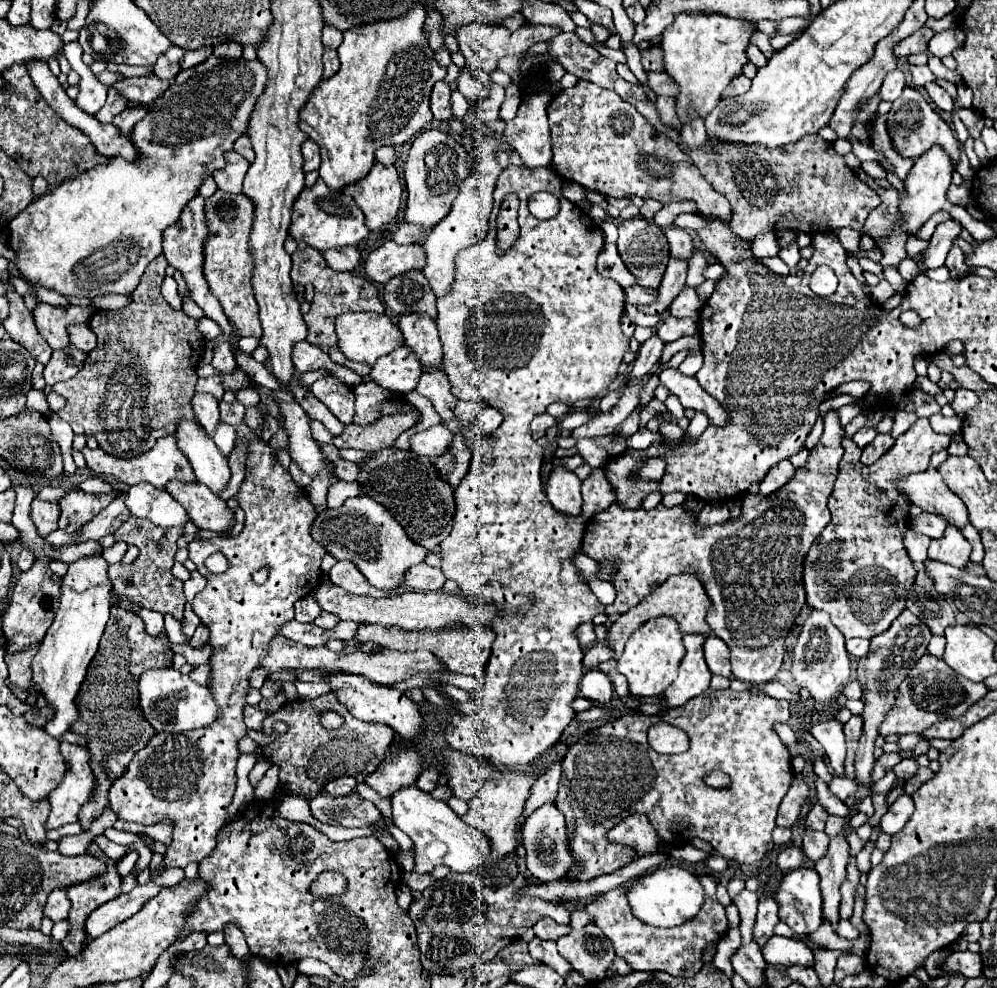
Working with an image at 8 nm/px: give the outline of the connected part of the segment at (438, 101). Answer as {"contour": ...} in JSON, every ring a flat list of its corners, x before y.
{"contour":[[440,81,434,85,432,89,432,97,430,97,430,111,434,115,436,121,448,121,452,117,452,109,450,109,450,87]]}

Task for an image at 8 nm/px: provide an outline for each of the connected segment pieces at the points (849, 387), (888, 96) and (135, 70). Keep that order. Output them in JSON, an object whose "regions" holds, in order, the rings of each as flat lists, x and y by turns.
{"regions":[[[851,381,840,385,838,388,830,392,830,394,828,395,828,399,834,398,835,396,840,396,842,394,849,394,854,398,861,398,866,394,869,388,870,384,866,381]],[[894,69,888,73,888,77,884,79,882,83,882,89,880,89,880,95,884,101,896,101,902,93,902,89,906,87,906,81,904,81,904,73,900,69]],[[112,62,108,63,107,70,114,73,119,73,124,77,140,77,153,74,152,67,146,69,145,67,122,65]]]}

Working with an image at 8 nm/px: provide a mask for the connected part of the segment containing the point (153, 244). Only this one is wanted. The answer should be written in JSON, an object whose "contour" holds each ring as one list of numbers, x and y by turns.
{"contour":[[212,55,200,65,180,71,130,133,130,141,138,151,136,161,114,157,106,165,96,165,78,177,66,179,10,221,12,233,8,245,16,251,14,263,22,275,66,297,78,295,92,299,100,293,130,293,140,283,146,265,162,253,164,229,180,219,184,205,198,195,204,179,224,169,224,153,232,151,236,139,248,133,250,115,266,83,268,69,258,59,228,61]]}

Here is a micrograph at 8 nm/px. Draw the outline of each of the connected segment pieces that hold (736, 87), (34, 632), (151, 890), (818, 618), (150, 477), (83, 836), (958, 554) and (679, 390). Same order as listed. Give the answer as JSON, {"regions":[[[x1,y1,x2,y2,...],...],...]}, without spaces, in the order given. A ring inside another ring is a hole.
{"regions":[[[740,75,740,77,736,77,736,79,732,79,732,83,728,85,728,89,724,89,724,97,736,97,736,95,742,95,742,93,746,93,750,89,750,79,748,77,744,77,744,75]],[[40,557,40,561,34,561,34,565,20,573,16,587,12,589,12,595,8,599,6,611,4,611,4,625,2,631,10,643,10,653,26,651,28,647,36,647,38,641,42,641,46,629,54,621,54,613,60,603,60,585,52,581,52,571,50,571,50,561,52,557]],[[148,881,146,885,138,885,134,891,100,905,96,911,92,911,88,915,88,919,84,923,84,929,88,933,88,941,104,935,108,929,116,927,118,923,122,923,128,917,132,917,134,913,138,913,138,909,148,899,152,899,158,891,160,891,160,887,154,885,152,881]],[[812,609,806,621,802,623,796,647,794,647,794,657,792,657,792,675,798,687,806,687,810,691,810,697,818,703,830,703,850,681,850,657,844,647,844,635,830,623,828,613]],[[166,435,166,437,158,439,156,445,150,451,146,451,146,453,138,455,138,457,132,457,132,459,116,459,116,457,104,453,102,449,92,451,88,447,84,447,82,453,84,453,86,465,88,465,88,469,92,473,96,473,96,475,112,475,112,477,116,477,118,481,122,481,126,485,136,485,136,483,146,481,146,483,150,483,150,485,154,485,158,489,164,489,164,485,168,481,172,481,172,479,180,479,180,481,194,481,196,479,188,459,184,457,184,453,180,453,180,449,176,445,174,435]],[[80,833,80,835,72,835,72,837,64,837,58,845,60,845,60,853,66,857,74,857,74,855,82,855,86,853,88,843,92,841,90,833]],[[948,525,940,539,932,539,928,547,928,557,940,563,948,563,954,567,966,567,970,557,970,543,964,539,960,529]],[[666,369,660,373,660,383,664,387,668,387,680,399,682,407,694,409,694,411,704,411,708,415,710,425,726,427,730,423,730,417,724,411,724,407,700,387,696,377,682,375,676,369]]]}

